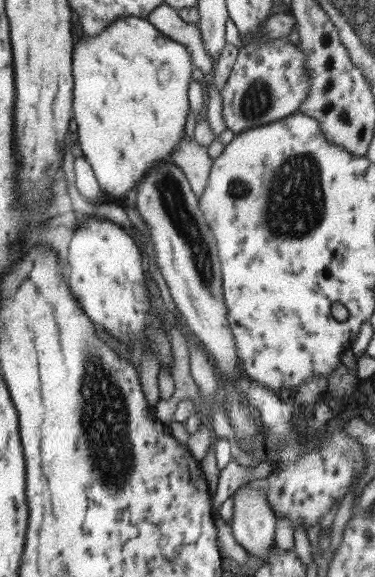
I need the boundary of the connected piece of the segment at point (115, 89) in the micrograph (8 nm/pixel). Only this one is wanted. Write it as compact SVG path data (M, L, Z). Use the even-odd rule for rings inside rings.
M124 17L122 19L114 20L112 24L108 24L108 28L104 28L98 36L80 36L80 40L73 43L71 50L71 76L73 78L73 91L71 102L71 117L76 122L78 133L78 146L80 146L81 154L86 162L91 166L94 176L99 184L99 187L104 193L112 198L127 198L135 187L136 183L145 175L145 172L153 167L154 163L160 161L171 160L171 152L175 146L180 143L180 138L184 136L184 119L188 110L189 103L186 94L186 85L192 81L190 78L192 70L194 69L191 62L191 57L188 56L184 45L178 44L177 41L172 41L149 24L145 19L136 17Z

